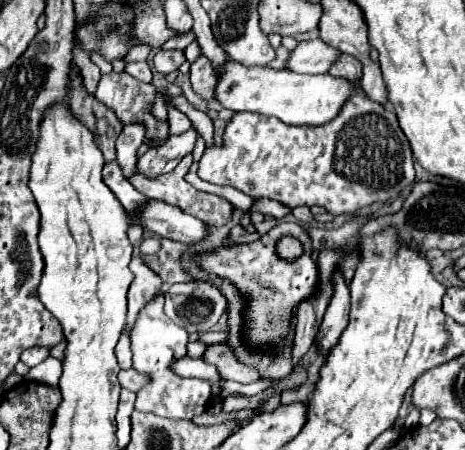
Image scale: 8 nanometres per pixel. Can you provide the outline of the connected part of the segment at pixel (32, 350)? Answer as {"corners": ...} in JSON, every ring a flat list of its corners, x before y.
{"corners":[[29,347,23,355,21,355,21,361,29,367,35,367,39,365,43,359,49,357,49,349,47,347]]}

